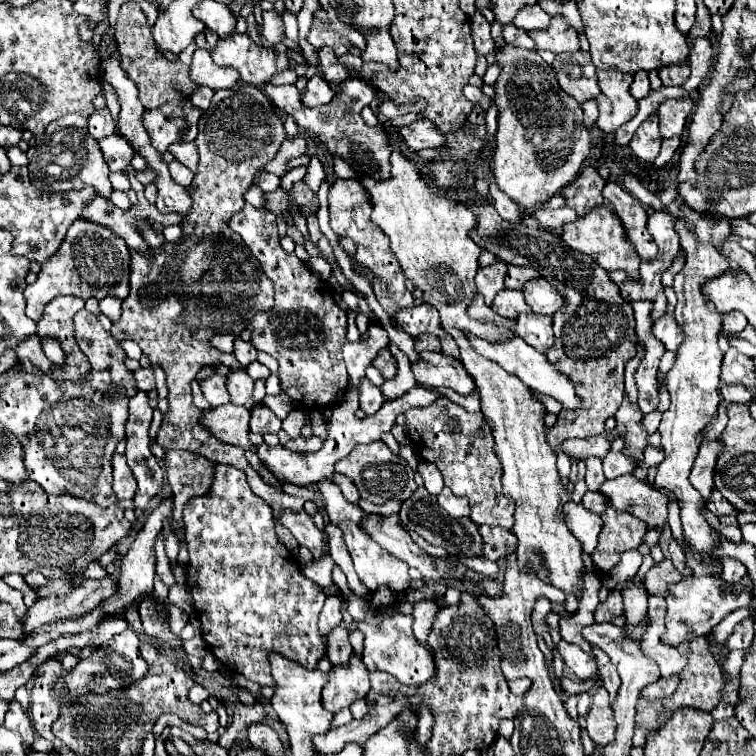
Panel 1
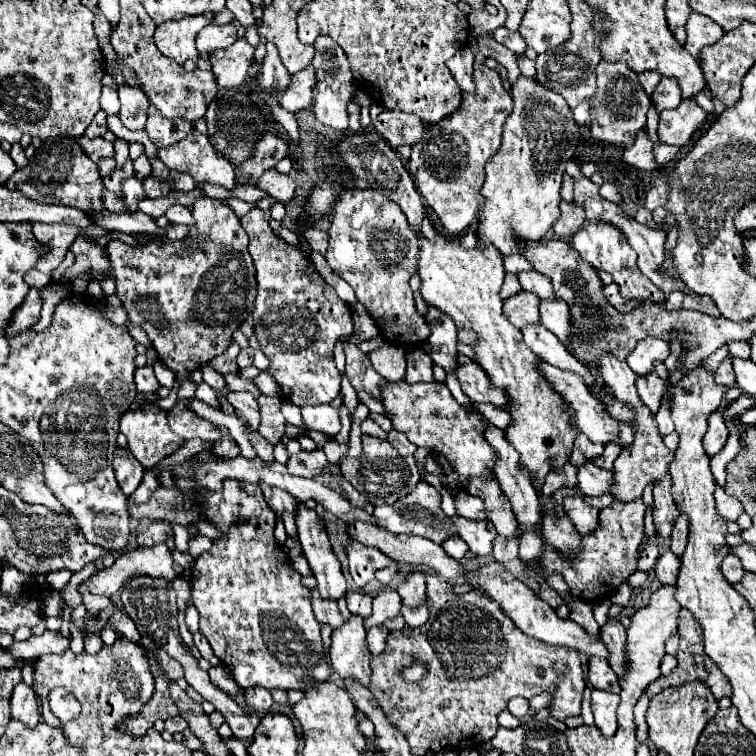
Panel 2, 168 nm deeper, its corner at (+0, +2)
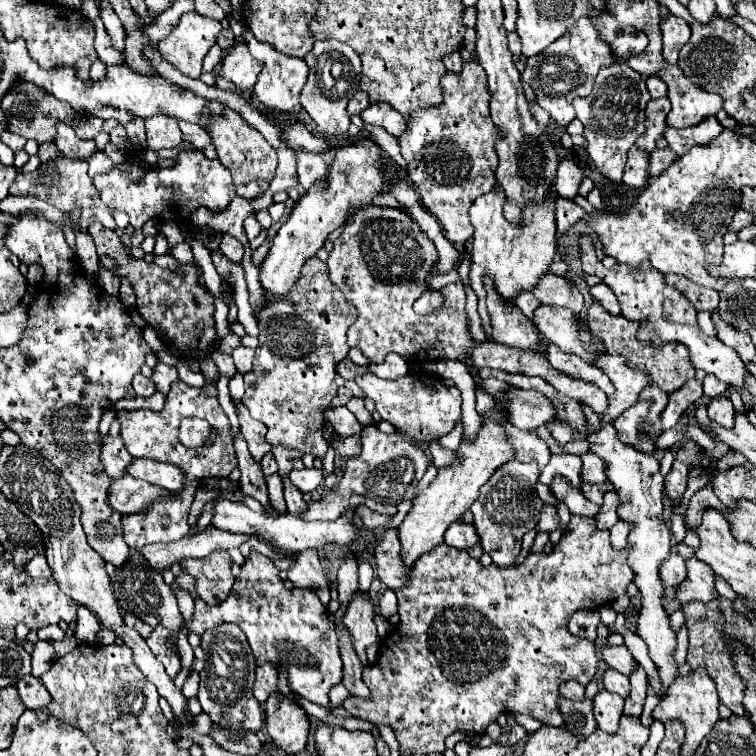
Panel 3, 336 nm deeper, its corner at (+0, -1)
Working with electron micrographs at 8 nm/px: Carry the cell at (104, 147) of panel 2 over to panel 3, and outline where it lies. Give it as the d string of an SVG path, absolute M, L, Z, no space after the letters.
M57 124L57 148L65 154L65 158L89 158L95 154L95 142L93 140L81 140L75 130L67 124Z

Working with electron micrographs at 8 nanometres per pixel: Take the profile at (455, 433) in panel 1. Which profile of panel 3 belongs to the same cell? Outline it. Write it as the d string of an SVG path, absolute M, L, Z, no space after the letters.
M367 372L355 380L363 394L371 398L383 420L391 422L399 432L413 438L415 444L425 444L435 436L445 436L461 418L461 392L453 384L445 384L443 378L425 372L411 372L399 380L383 380Z

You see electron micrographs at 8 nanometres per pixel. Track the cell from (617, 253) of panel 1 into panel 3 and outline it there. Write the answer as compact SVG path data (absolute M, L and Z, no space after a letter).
M583 236L579 244L581 244L583 270L587 274L599 276L601 282L607 284L615 292L623 318L637 320L641 324L639 332L637 332L637 340L641 340L641 344L649 344L649 346L661 346L667 342L685 344L689 348L689 356L691 356L691 362L695 368L715 374L719 380L733 384L735 388L743 386L743 378L745 378L747 370L745 370L745 364L741 364L741 358L737 356L737 352L733 352L733 348L721 344L719 338L707 336L705 332L701 332L701 328L697 326L693 304L683 294L679 294L673 286L665 284L661 272L657 272L648 263L643 263L635 270L631 270L629 266L622 263L616 263L610 269L605 268L601 264L601 260L595 256L595 246L589 236Z

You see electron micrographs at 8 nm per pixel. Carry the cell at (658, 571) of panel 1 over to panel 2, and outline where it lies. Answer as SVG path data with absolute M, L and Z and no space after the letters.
M665 551L655 565L655 577L663 585L667 585L667 583L673 585L677 581L677 571L679 571L679 557L673 555L671 551Z

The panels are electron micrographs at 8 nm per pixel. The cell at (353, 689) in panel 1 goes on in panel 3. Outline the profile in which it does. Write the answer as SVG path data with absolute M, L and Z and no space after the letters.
M355 596L347 608L347 614L345 614L345 626L349 628L349 632L353 634L353 640L355 640L355 650L361 658L361 662L367 666L367 656L365 656L365 648L369 644L377 644L381 638L377 634L377 628L375 628L375 604L369 600L369 598L361 598L361 596Z

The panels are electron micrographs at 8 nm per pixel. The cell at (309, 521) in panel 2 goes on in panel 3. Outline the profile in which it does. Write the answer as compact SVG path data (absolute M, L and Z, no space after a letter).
M289 474L283 476L283 488L285 488L285 502L287 502L287 508L293 516L299 516L301 510L307 508L307 502L303 500L299 488L295 488L291 482L289 482Z

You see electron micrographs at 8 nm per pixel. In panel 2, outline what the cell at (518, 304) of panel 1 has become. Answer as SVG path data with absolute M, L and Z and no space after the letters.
M519 291L503 301L503 313L507 321L519 329L529 323L539 323L539 297Z

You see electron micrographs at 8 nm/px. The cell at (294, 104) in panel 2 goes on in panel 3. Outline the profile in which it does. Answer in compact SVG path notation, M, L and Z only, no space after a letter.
M245 30L245 36L247 36L247 46L249 46L249 52L261 60L265 64L265 68L261 70L261 76L257 78L257 84L253 86L253 92L255 96L265 104L265 108L273 110L273 112L279 112L279 114L291 114L295 110L295 106L299 104L299 92L301 88L305 86L305 78L307 78L307 64L301 60L301 58L291 58L287 54L281 54L277 52L273 46L265 44L265 42L259 42L257 38L253 38L251 32Z

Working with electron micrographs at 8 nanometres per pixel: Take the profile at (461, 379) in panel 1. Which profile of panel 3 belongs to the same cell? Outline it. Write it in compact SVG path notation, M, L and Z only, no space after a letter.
M485 378L483 388L503 406L509 422L519 430L535 430L555 420L553 402L539 392L513 388L497 378Z

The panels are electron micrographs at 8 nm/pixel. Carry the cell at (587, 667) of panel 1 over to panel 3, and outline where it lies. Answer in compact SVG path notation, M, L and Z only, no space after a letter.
M605 670L603 686L605 686L605 690L617 692L617 694L623 696L623 698L629 696L629 678L623 676L623 674L617 672L617 670Z

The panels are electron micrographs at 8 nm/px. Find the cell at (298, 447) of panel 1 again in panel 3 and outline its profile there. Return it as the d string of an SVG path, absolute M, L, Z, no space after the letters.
M303 468L303 470L291 470L289 480L301 490L301 492L313 492L321 480L323 480L323 472L317 468Z

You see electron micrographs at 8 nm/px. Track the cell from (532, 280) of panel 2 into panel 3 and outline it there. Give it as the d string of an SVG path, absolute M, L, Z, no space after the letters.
M553 272L545 274L537 288L533 290L535 298L547 306L567 306L573 312L581 312L583 296L569 278L555 276Z

